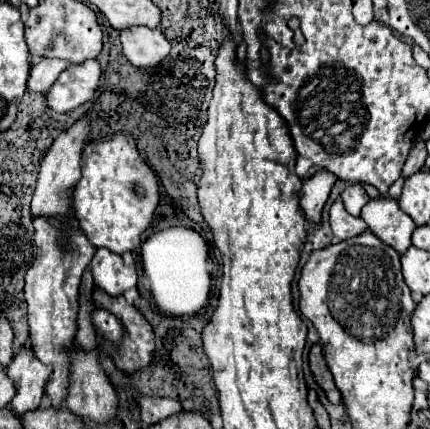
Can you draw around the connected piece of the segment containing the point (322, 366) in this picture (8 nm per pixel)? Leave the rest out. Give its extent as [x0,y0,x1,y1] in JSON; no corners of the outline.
[310,343,342,405]

